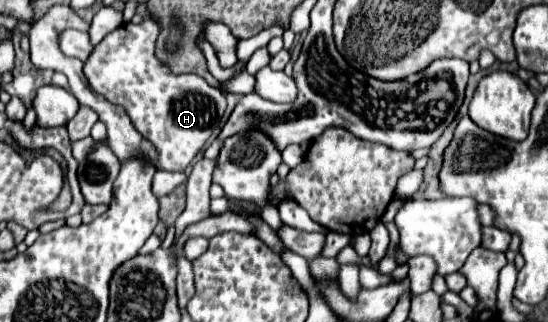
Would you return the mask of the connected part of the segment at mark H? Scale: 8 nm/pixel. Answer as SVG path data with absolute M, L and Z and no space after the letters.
M146 18L142 24L122 24L110 34L104 36L104 40L94 48L92 56L84 64L84 74L90 82L90 86L102 94L108 102L118 104L126 110L136 130L148 138L156 146L156 168L158 170L170 170L170 172L184 172L196 154L204 148L208 138L212 136L214 128L224 116L226 110L226 96L212 88L204 78L198 74L168 74L168 70L156 60L156 22L152 18Z

